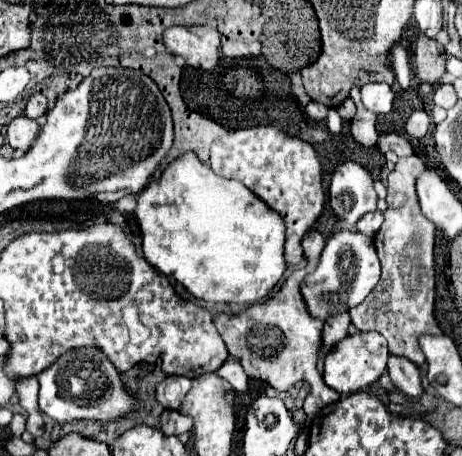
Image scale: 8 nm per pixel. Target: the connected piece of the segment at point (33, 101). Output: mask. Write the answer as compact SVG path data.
M33 93L27 101L27 107L25 107L25 115L29 119L37 119L41 115L47 113L47 97L41 95L41 93Z

